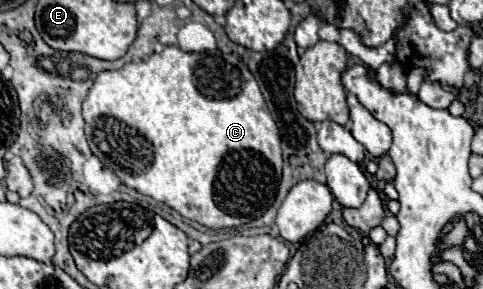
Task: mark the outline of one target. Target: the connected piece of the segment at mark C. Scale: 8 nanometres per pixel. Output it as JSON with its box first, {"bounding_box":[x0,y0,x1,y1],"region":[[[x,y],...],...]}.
{"bounding_box":[82,45,284,229],"region":[[[172,45],[172,47],[164,47],[160,53],[152,53],[144,61],[126,63],[122,69],[116,69],[116,71],[102,71],[96,77],[88,97],[82,103],[82,115],[86,121],[86,137],[88,137],[92,153],[108,169],[112,169],[122,183],[130,189],[136,189],[142,195],[148,195],[160,203],[166,203],[168,207],[172,207],[186,219],[198,221],[200,225],[206,225],[210,229],[238,227],[238,225],[250,223],[252,219],[264,215],[266,209],[274,203],[284,161],[280,133],[276,129],[276,123],[272,121],[272,115],[268,113],[268,107],[264,105],[264,97],[262,97],[260,87],[258,87],[256,79],[252,77],[252,73],[246,67],[240,69],[236,65],[226,63],[218,51],[216,53],[186,53],[180,47]]]}

